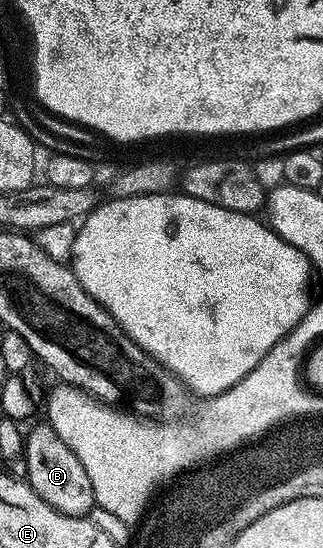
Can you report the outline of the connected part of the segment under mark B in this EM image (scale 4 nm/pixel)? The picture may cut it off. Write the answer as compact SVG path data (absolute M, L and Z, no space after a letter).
M41 422L29 434L28 441L24 444L24 464L28 467L26 483L32 487L34 494L38 494L38 498L42 498L42 502L46 502L54 510L67 516L87 517L96 507L94 486L90 484L82 462L78 462L74 450L70 450L70 446L66 446L66 442L58 438L51 424Z

